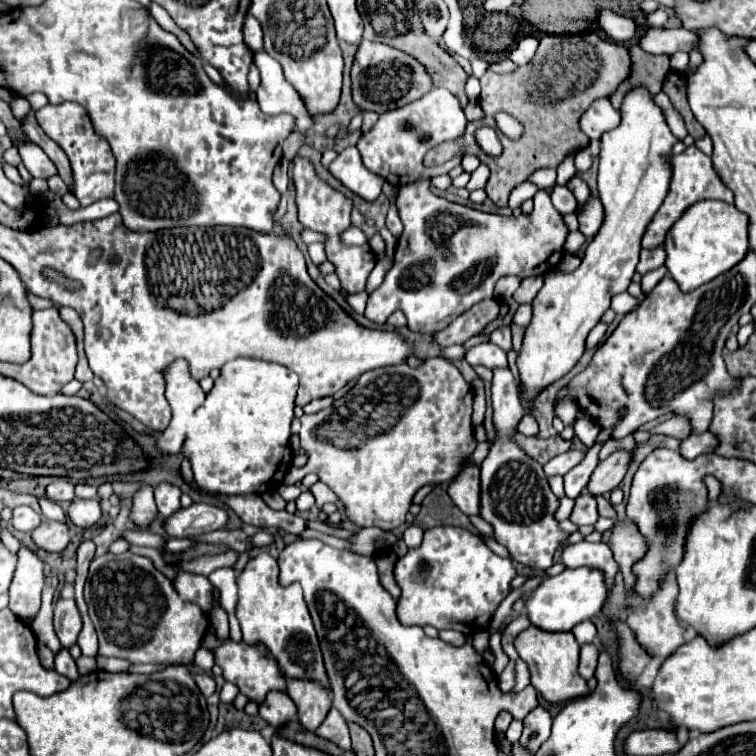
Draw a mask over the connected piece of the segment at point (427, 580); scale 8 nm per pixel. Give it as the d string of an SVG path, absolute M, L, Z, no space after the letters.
M434 527L424 531L424 541L418 549L410 549L406 557L398 559L394 577L402 589L396 611L404 625L432 625L436 629L456 629L464 635L472 635L488 627L492 613L510 591L510 581L516 577L516 569L508 559L492 553L478 535L460 527Z

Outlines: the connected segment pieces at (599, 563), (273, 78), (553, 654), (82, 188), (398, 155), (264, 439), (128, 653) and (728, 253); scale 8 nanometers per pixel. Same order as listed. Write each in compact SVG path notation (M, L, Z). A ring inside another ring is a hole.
M576 543L576 545L568 545L562 553L562 563L566 565L566 569L574 569L574 567L594 567L598 571L604 573L606 579L606 587L608 587L608 595L612 593L614 587L614 579L618 573L618 563L614 561L610 547L606 543Z
M258 51L254 55L254 63L260 71L262 83L256 89L256 99L260 109L266 115L276 115L276 113L290 113L298 117L298 133L304 133L310 125L310 113L306 113L306 107L302 105L302 99L298 97L296 89L284 79L282 67L278 65L276 59L272 59L268 53Z
M528 627L514 639L514 647L520 659L528 665L530 671L530 685L544 697L544 701L558 705L590 693L586 679L578 673L578 649L574 635L568 633L542 633L542 629Z
M60 103L60 105L46 105L40 111L36 111L38 125L48 133L50 139L56 143L62 143L64 153L70 159L72 171L74 171L74 195L78 197L80 205L92 205L94 201L102 197L112 197L114 189L114 155L110 153L110 147L102 137L98 137L90 125L90 119L86 117L86 111L80 109L78 103Z
M434 87L422 99L398 107L394 111L382 113L376 125L360 137L356 147L368 171L384 177L394 187L402 187L418 179L432 179L436 175L446 175L452 167L460 165L460 157L454 157L442 167L424 167L422 159L426 151L432 149L434 145L462 135L464 127L466 127L466 117L458 99L448 89Z
M232 359L222 367L206 401L192 415L182 457L192 465L200 489L224 495L264 493L276 487L276 473L290 441L298 375L278 363Z
M102 555L90 563L90 573L84 585L84 599L90 609L90 619L96 627L100 641L100 655L122 657L130 663L190 663L206 635L210 621L200 605L192 601L182 601L174 591L170 579L158 571L152 559L142 555Z
M698 201L690 205L670 229L672 243L664 243L664 265L680 291L692 291L732 269L748 251L746 225L748 217L734 205L726 205L722 201Z

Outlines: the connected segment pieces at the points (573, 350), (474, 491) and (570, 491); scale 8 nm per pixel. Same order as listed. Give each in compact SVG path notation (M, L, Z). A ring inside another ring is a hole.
M646 87L630 89L622 99L620 115L620 125L600 137L598 195L604 205L602 227L588 243L582 265L568 275L548 271L542 289L532 301L532 321L518 355L520 401L524 407L540 389L564 377L578 363L590 329L610 307L610 297L630 285L646 225L670 189L672 147L678 139L672 135L652 93Z
M464 465L450 483L450 497L464 515L480 515L480 473L474 465Z
M596 443L587 452L586 458L563 476L567 497L576 499L587 485L590 475L599 463L599 452L604 443Z

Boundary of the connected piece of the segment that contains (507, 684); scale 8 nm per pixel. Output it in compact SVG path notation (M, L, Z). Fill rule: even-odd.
M509 661L505 669L498 677L499 688L503 692L510 692L515 685L515 662Z

